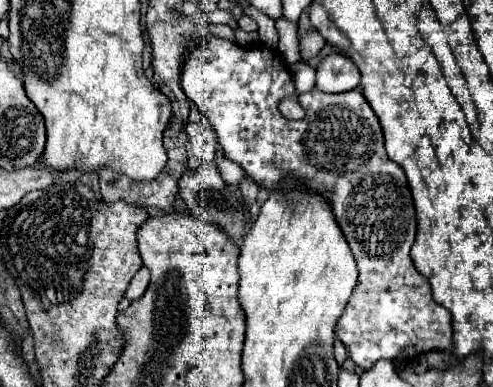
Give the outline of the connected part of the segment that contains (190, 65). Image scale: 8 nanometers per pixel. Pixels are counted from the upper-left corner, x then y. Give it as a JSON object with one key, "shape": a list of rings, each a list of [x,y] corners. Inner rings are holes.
{"shape":[[[214,33],[206,37],[206,43],[200,49],[194,47],[186,51],[180,83],[186,97],[194,101],[214,125],[224,157],[238,163],[258,187],[266,191],[282,191],[284,175],[294,177],[296,181],[302,181],[308,191],[324,197],[332,207],[336,223],[342,229],[360,271],[356,287],[334,333],[358,367],[370,369],[378,359],[394,359],[400,351],[404,351],[406,357],[414,357],[422,351],[452,349],[450,311],[434,301],[430,283],[416,271],[410,259],[410,247],[416,239],[418,223],[406,175],[400,165],[388,159],[380,121],[360,89],[336,95],[322,93],[318,89],[300,93],[298,103],[306,111],[304,119],[286,119],[278,105],[284,97],[292,97],[296,89],[280,53],[264,45],[240,47],[238,43],[222,39]]]}

